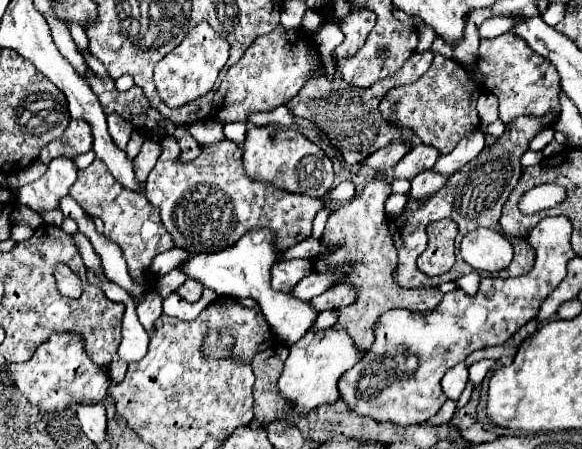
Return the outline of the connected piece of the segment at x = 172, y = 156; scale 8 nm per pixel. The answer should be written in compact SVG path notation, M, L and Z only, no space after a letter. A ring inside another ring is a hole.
M164 138L162 154L144 184L146 198L154 206L160 208L162 222L164 222L166 230L170 232L170 236L174 238L178 248L184 248L190 254L220 252L220 250L232 246L234 242L238 242L242 238L242 234L246 234L248 230L260 228L260 226L272 228L278 234L276 242L280 248L292 248L294 244L298 244L300 240L306 240L312 234L314 216L324 206L324 202L320 198L292 194L292 192L280 190L268 182L258 182L258 180L250 178L242 168L242 150L234 142L224 140L220 144L208 144L208 146L204 146L200 158L196 158L196 162L188 162L188 164L180 162L178 154L180 154L180 148L176 146L176 140Z

